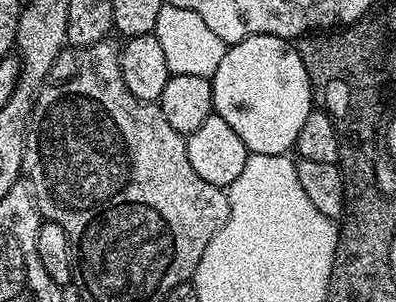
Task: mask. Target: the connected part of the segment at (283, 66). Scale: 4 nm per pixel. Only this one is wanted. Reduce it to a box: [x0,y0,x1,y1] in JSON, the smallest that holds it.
[211,34,314,154]

